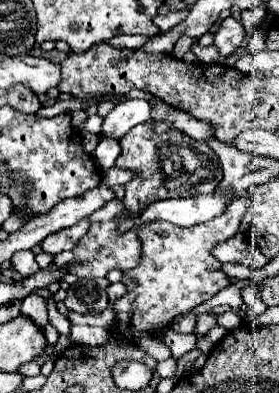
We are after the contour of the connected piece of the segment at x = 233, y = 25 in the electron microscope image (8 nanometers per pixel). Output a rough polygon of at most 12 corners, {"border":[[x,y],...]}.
{"border":[[233,16],[215,32],[215,46],[229,56],[245,40],[245,28]]}

